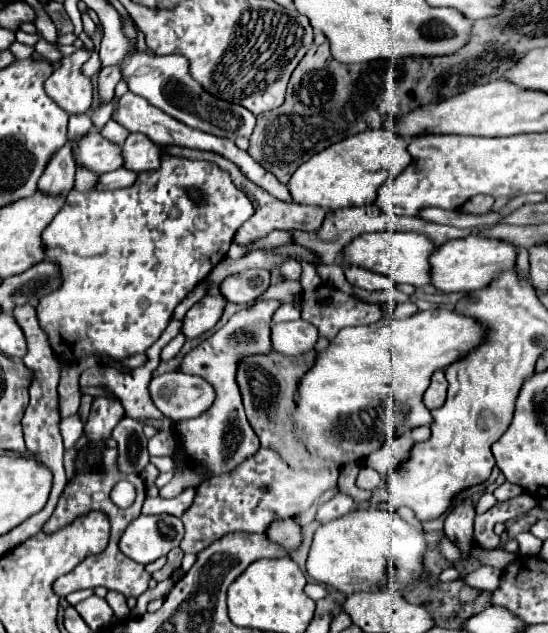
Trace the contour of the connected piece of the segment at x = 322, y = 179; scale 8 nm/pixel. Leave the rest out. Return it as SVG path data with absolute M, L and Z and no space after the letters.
M388 127L352 135L312 155L304 165L300 165L300 169L296 169L292 175L288 189L292 197L296 197L296 203L316 205L324 209L372 205L376 201L378 189L400 175L412 161L406 147L408 141L404 141L402 135Z

